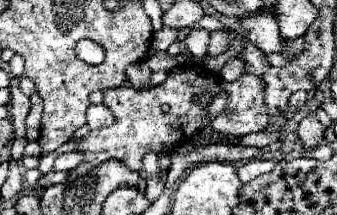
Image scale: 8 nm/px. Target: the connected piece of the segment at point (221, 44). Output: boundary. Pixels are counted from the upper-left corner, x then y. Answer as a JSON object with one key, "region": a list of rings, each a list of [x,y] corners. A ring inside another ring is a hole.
{"region":[[[221,30],[217,32],[211,32],[211,40],[209,40],[209,54],[211,56],[217,56],[221,54],[223,50],[227,50],[227,44],[229,44],[229,36]]]}

